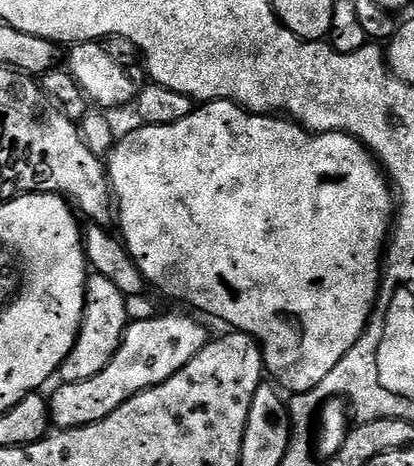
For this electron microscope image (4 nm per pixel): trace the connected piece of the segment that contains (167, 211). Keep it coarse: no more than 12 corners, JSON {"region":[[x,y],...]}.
{"region":[[222,99],[114,142],[150,288],[289,393],[359,341],[395,191]]}

